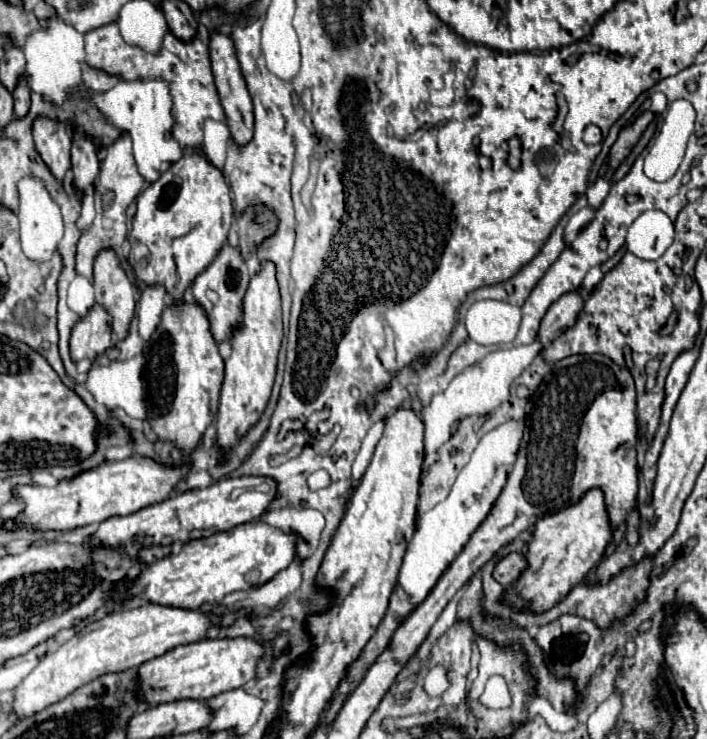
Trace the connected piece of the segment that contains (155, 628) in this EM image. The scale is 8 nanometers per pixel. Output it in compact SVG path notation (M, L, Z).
M143 603L137 607L123 607L117 613L111 613L99 621L83 627L71 641L63 643L59 649L49 651L39 665L13 689L11 711L17 715L17 721L47 709L55 701L61 701L77 687L87 685L95 677L105 673L121 673L123 669L137 669L141 663L165 655L167 651L205 639L205 633L211 625L217 625L221 617L207 617L203 611L187 611L175 607L161 607L153 603Z

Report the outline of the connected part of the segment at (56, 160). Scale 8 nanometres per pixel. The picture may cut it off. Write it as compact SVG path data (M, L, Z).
M39 117L33 123L33 139L35 149L41 155L43 163L51 169L57 181L63 181L65 173L71 169L69 161L71 137L67 137L67 127L59 121Z

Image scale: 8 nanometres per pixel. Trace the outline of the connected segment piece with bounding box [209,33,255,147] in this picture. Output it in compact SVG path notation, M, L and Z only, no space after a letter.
M215 33L211 37L211 67L213 67L213 75L215 75L215 85L217 85L217 93L219 93L219 99L221 99L221 105L225 109L225 123L231 131L231 139L235 141L235 145L243 147L251 141L253 137L253 125L255 125L255 119L253 119L253 105L251 105L251 97L249 97L249 91L247 91L247 85L245 85L245 79L241 75L241 67L239 67L239 61L235 57L235 51L233 51L233 41L223 35L223 33Z

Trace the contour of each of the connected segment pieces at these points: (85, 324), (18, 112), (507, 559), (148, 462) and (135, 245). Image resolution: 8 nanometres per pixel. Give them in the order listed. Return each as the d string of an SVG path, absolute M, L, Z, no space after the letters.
M95 305L87 317L77 321L71 333L71 359L75 363L81 359L95 361L109 347L113 347L111 315L101 305Z
M25 79L19 81L17 89L13 91L15 99L15 117L25 117L29 113L29 89L25 85Z
M509 553L497 561L497 565L493 569L493 579L497 583L501 583L503 587L509 587L519 579L519 573L525 567L527 567L527 563L521 553Z
M133 455L129 459L123 461L115 461L115 463L107 463L107 465L97 465L89 471L83 471L79 475L75 475L73 479L63 479L59 481L55 487L41 487L41 485L17 485L15 487L15 499L21 501L25 507L23 511L15 517L15 519L5 519L3 527L13 531L19 527L31 527L35 531L53 531L53 529L75 529L75 527L83 527L89 523L101 523L109 517L115 515L131 515L137 513L139 509L159 503L163 499L167 499L173 491L173 487L187 475L187 467L165 467L155 463L149 457L143 455Z
M203 155L181 157L159 181L137 197L137 211L129 233L129 265L133 267L139 287L159 285L175 303L181 303L193 279L219 255L231 223L233 207L223 173Z

